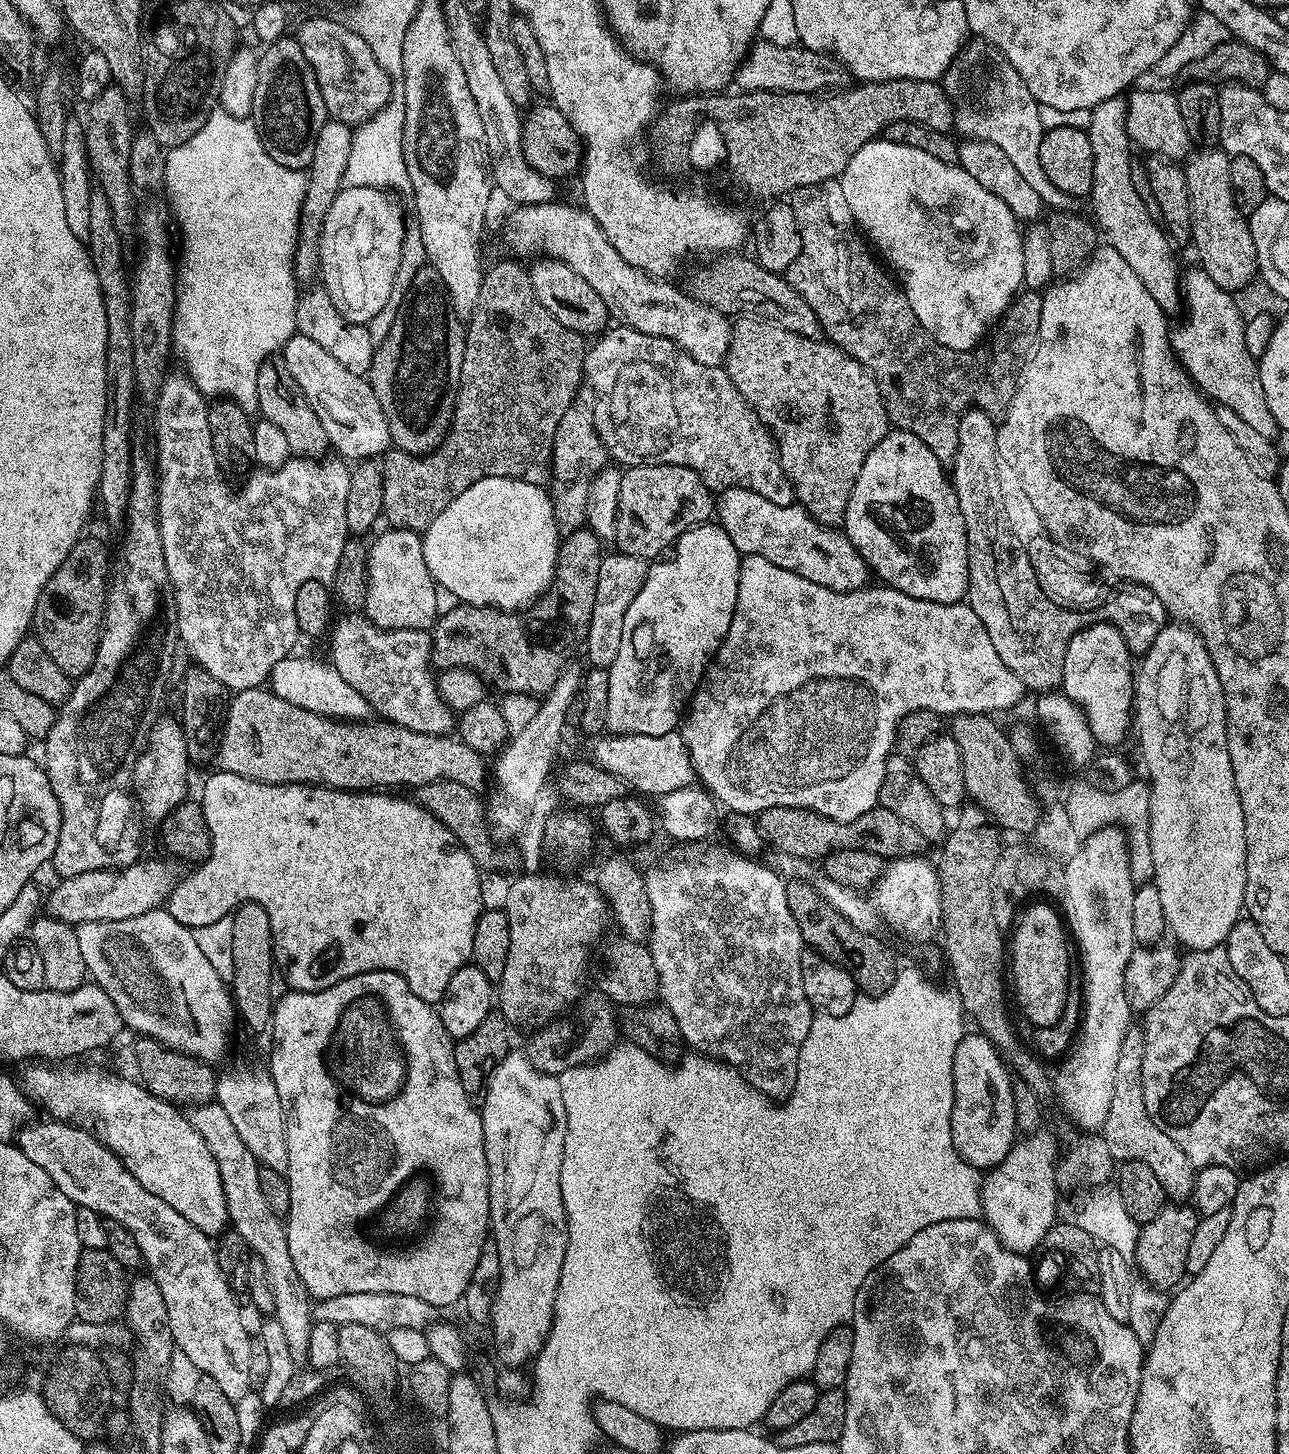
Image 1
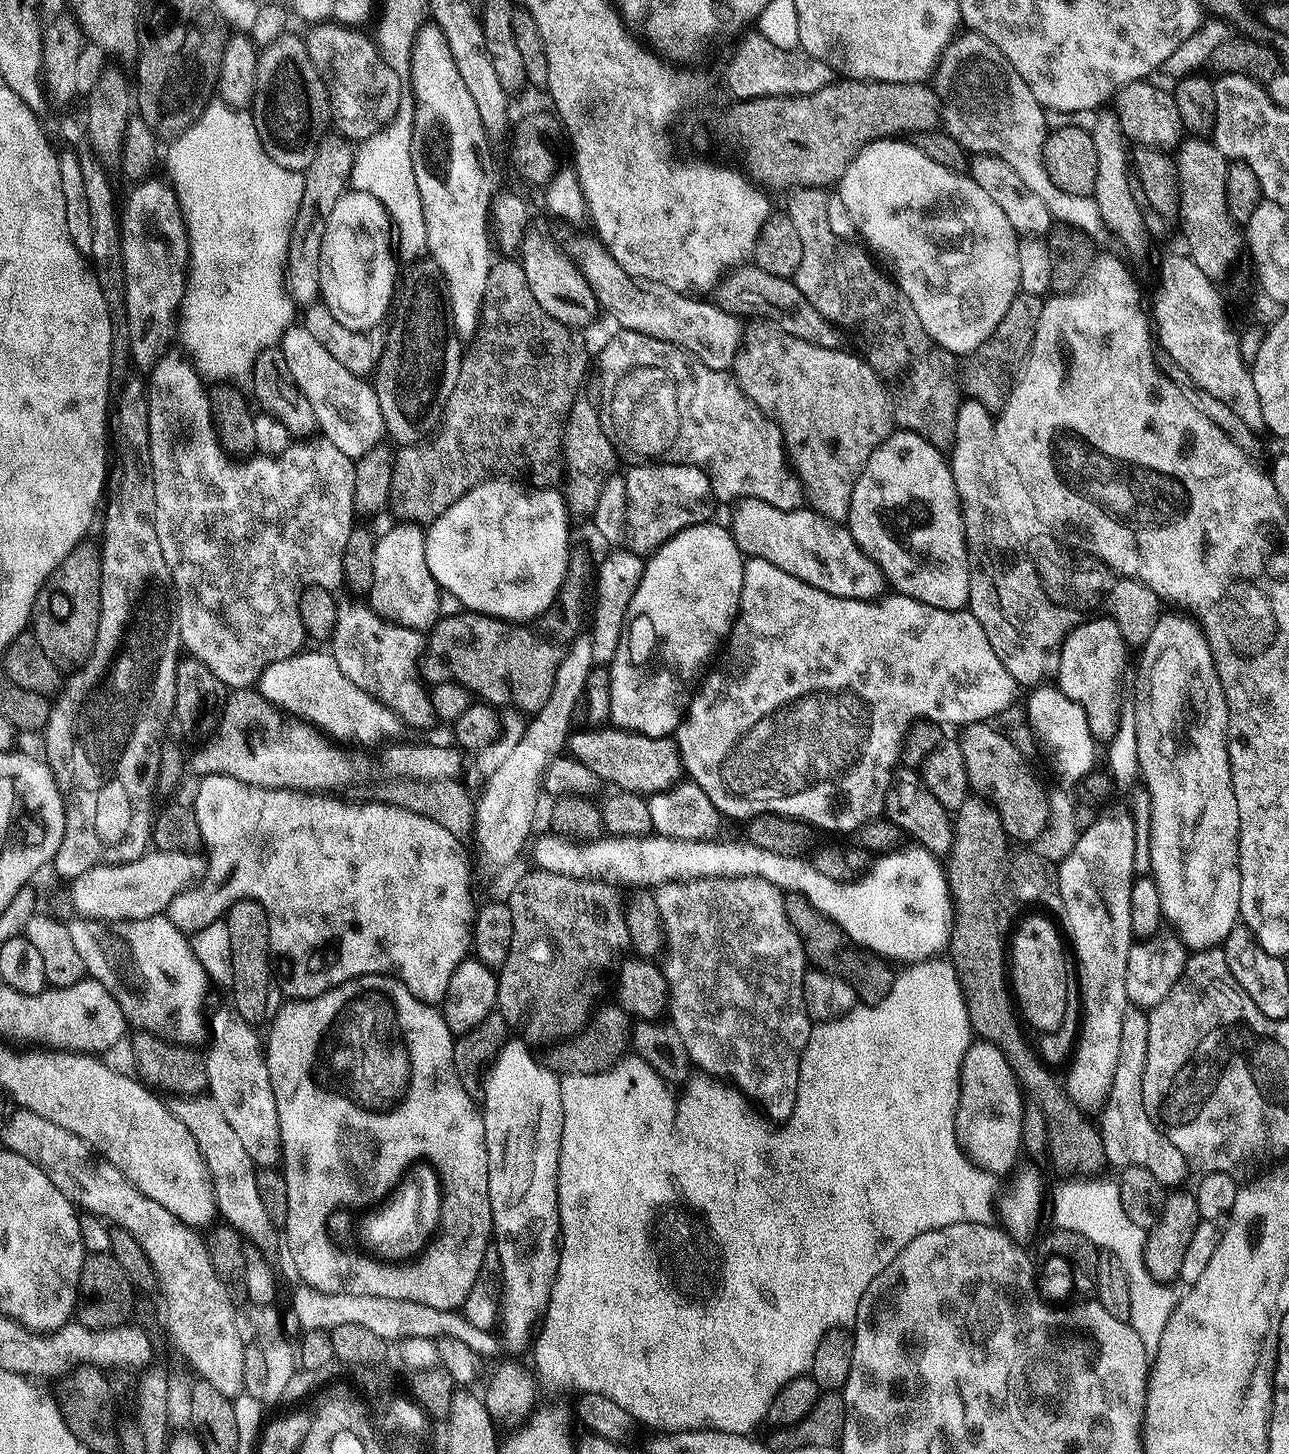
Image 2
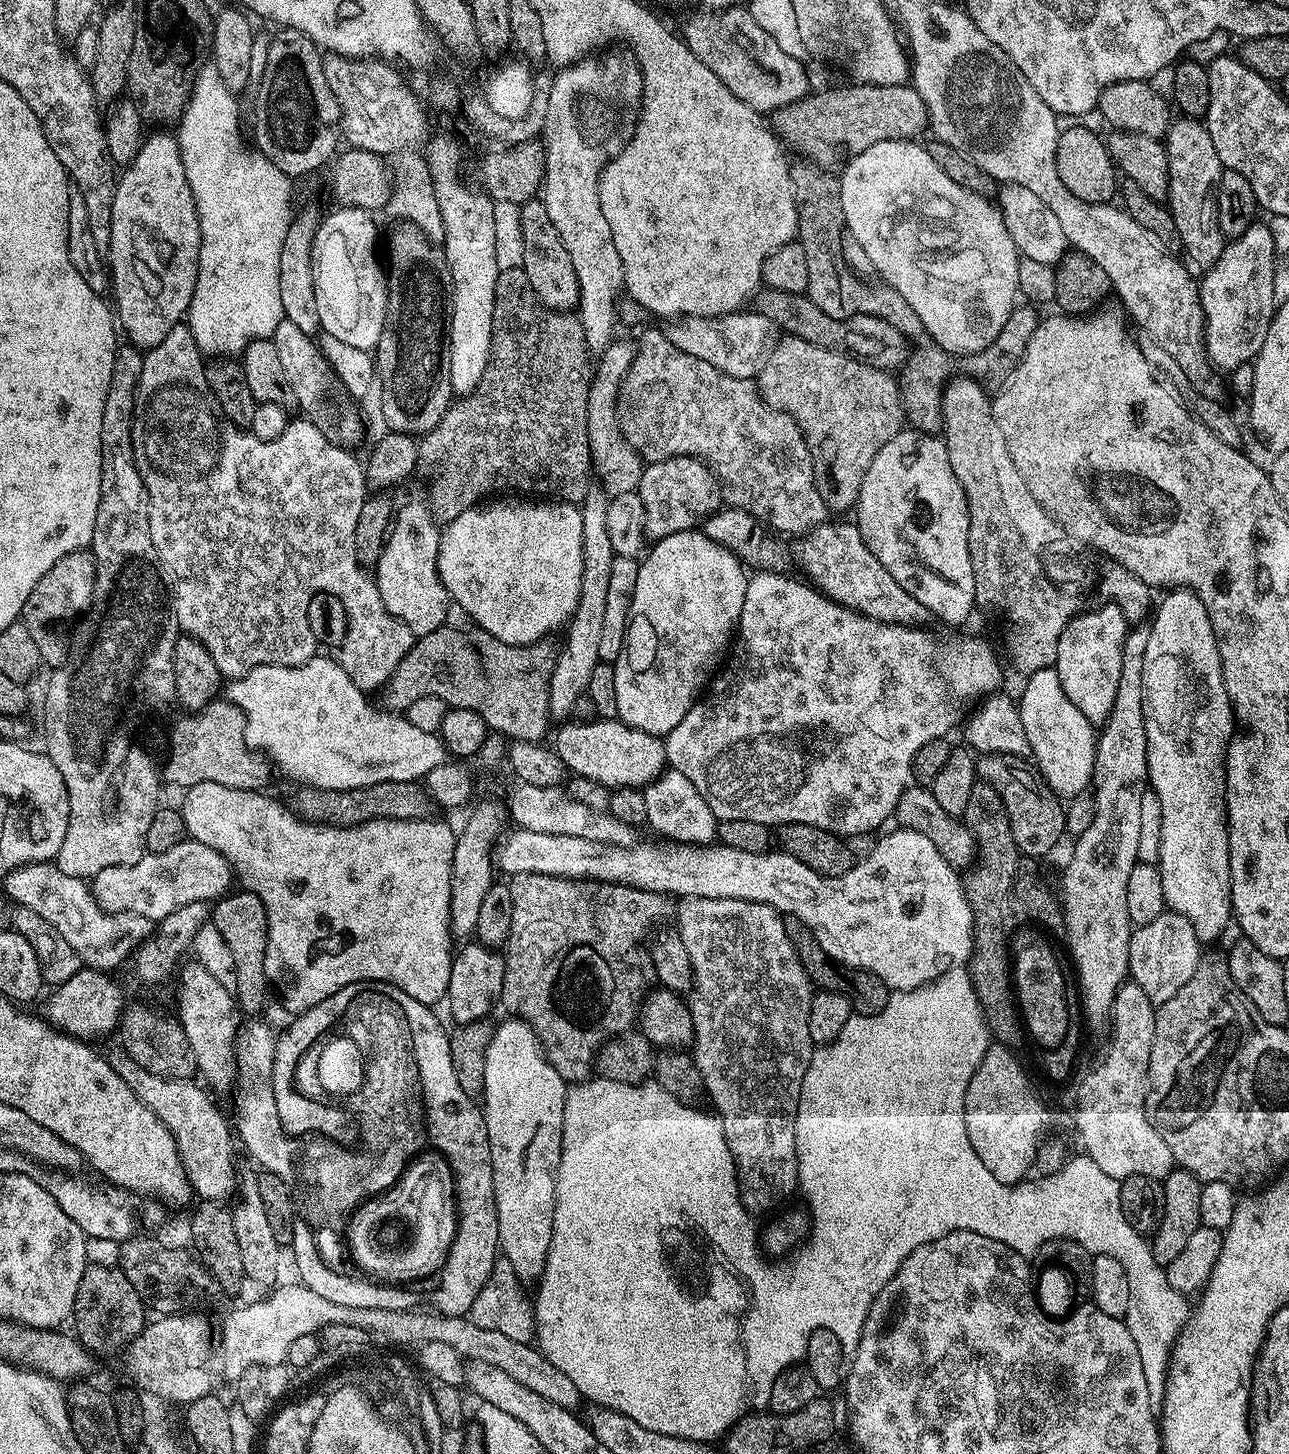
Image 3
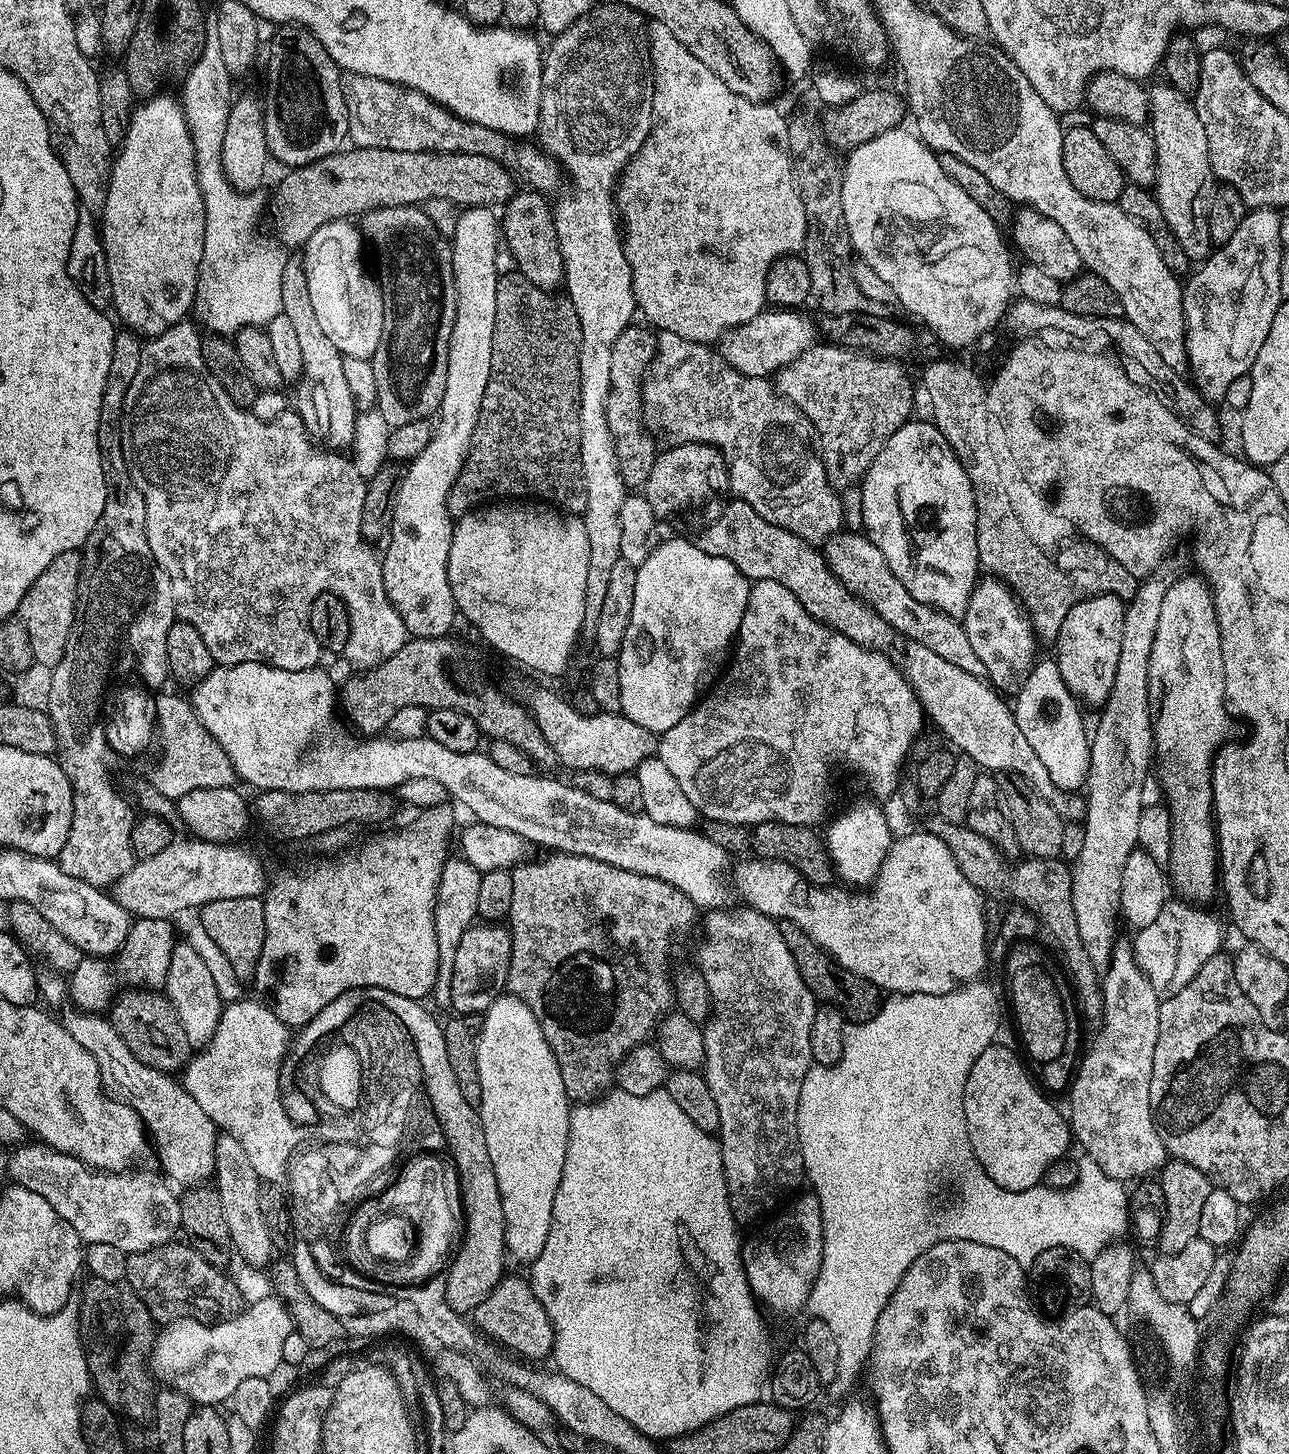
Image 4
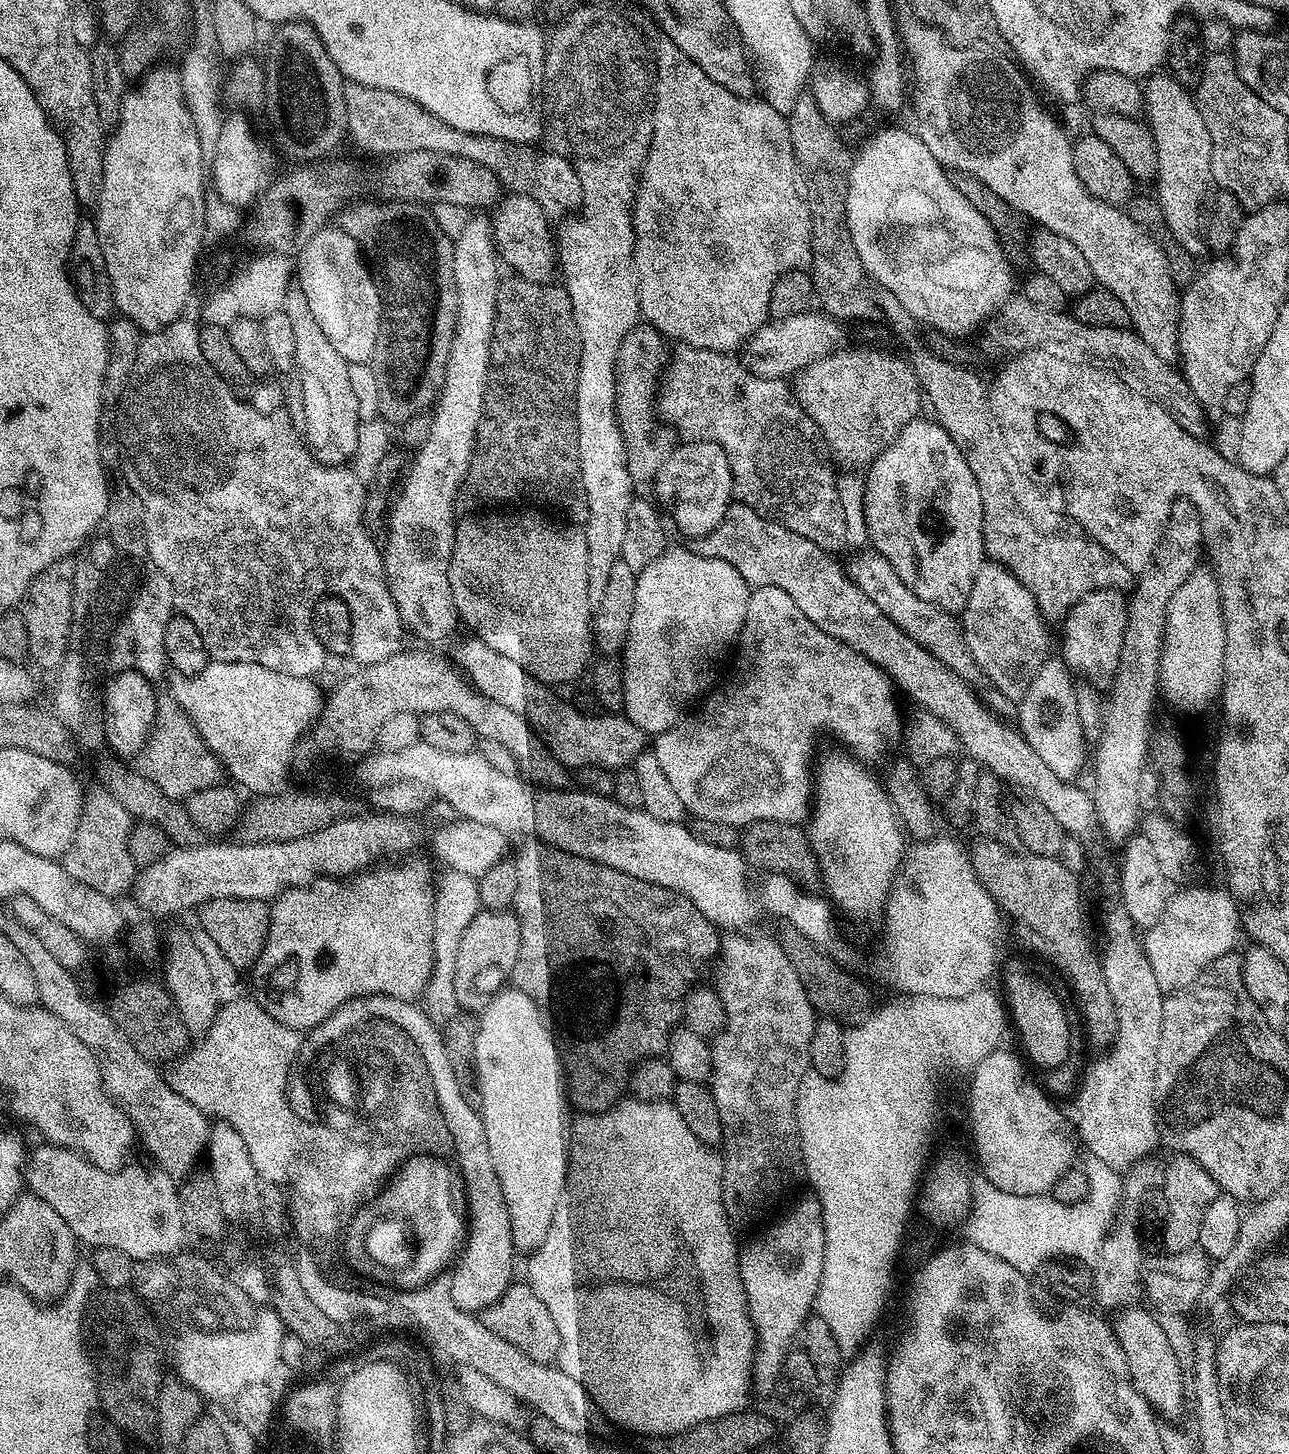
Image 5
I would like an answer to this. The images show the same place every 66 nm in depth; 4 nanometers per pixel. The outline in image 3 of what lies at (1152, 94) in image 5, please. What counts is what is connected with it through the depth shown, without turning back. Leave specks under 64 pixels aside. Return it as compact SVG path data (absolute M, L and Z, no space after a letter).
M1196 118L1173 119L1168 125L1168 134L1163 137L1166 158L1170 166L1170 186L1166 201L1166 212L1172 215L1172 224L1180 235L1180 244L1184 247L1183 255L1193 265L1201 264L1201 269L1211 268L1214 262L1224 253L1226 238L1218 226L1218 214L1216 213L1216 183L1222 175L1222 165L1218 158L1218 150L1214 150L1214 142L1210 138L1207 128Z

